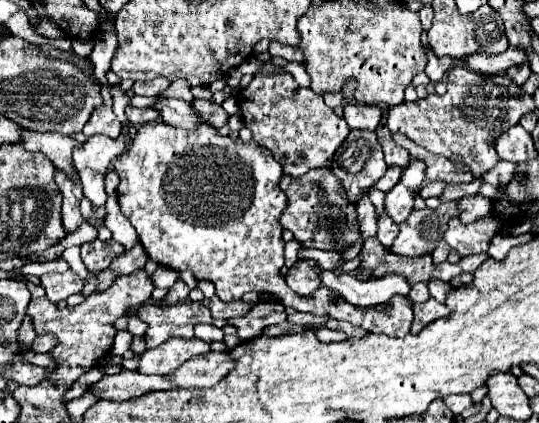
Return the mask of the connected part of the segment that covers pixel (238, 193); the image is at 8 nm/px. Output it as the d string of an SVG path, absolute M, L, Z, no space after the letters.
M152 122L138 130L132 144L120 154L120 158L116 158L114 168L120 174L116 192L122 214L132 222L148 258L152 258L156 264L178 272L192 270L198 280L210 280L216 286L216 296L224 302L240 300L250 290L268 290L276 294L284 306L292 306L298 312L328 314L338 320L348 320L366 332L382 332L396 338L408 334L412 324L412 304L406 296L396 294L388 300L384 310L378 310L352 306L336 290L324 284L312 296L298 296L288 288L284 276L280 276L278 270L284 264L284 228L280 224L280 216L288 206L288 198L278 186L282 168L266 148L254 142L224 138L214 128L186 132L164 122Z

